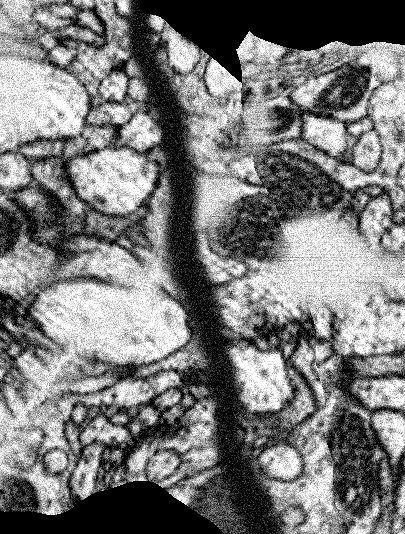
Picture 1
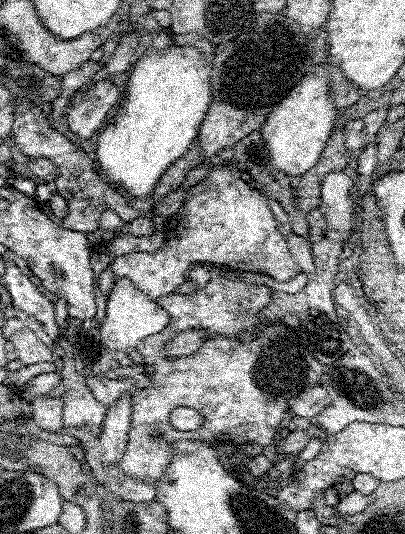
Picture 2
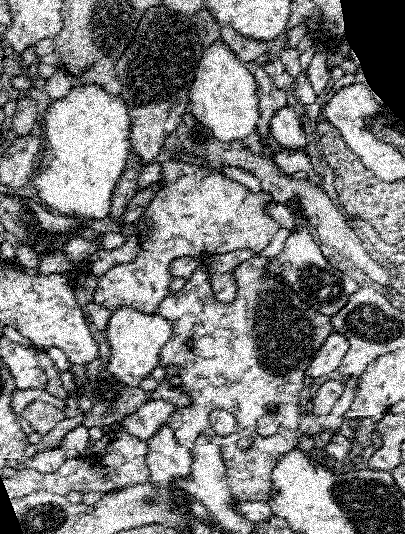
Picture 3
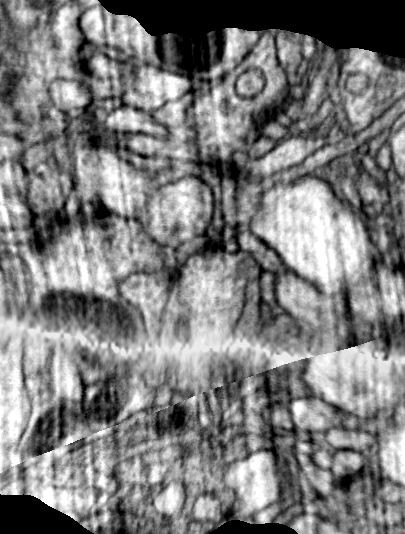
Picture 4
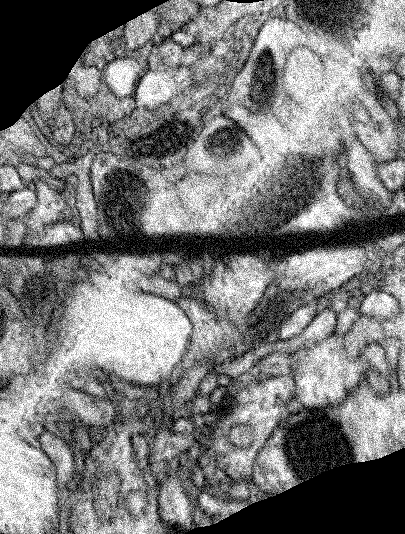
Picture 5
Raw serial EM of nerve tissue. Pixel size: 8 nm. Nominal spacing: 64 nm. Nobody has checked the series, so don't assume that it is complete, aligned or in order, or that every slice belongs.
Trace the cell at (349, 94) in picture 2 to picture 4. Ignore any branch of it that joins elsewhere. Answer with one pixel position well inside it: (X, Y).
(403, 417)

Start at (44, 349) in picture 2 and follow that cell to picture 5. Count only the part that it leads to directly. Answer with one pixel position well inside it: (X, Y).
(371, 354)

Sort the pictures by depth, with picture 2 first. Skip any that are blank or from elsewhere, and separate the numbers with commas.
2, 3, 4, 1, 5

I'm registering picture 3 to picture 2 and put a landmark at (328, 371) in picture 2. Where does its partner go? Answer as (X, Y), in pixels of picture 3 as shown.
(331, 320)

